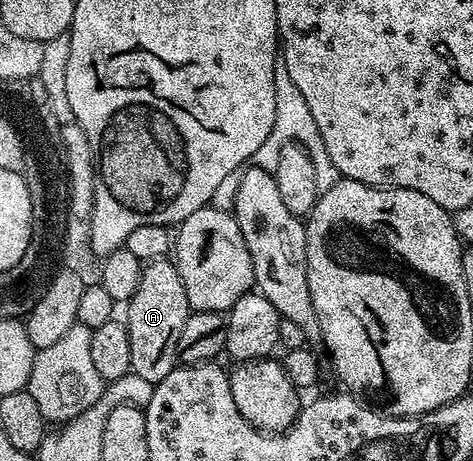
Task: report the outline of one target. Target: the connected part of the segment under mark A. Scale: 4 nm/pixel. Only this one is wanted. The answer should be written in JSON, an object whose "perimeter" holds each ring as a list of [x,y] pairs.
{"perimeter":[[[171,259],[149,260],[141,267],[142,278],[138,282],[138,290],[128,300],[126,305],[126,323],[130,334],[130,366],[132,372],[138,374],[138,378],[146,378],[155,386],[170,374],[170,370],[178,367],[178,338],[182,338],[182,326],[186,326],[186,318],[189,314],[188,299],[186,298],[186,286],[182,286],[182,278],[178,274],[175,263]]]}

